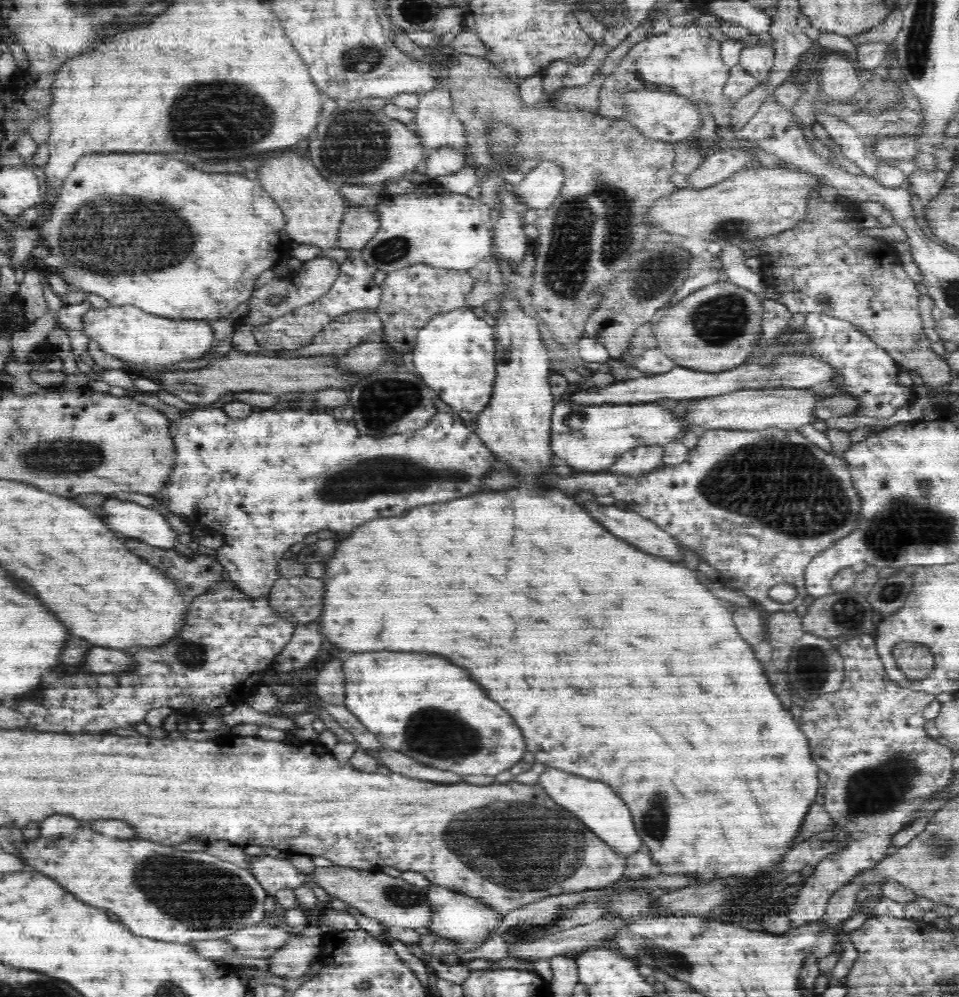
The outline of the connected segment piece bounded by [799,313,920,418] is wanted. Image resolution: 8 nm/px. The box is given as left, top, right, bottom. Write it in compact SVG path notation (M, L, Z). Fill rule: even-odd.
M807 314L799 336L801 338L800 349L804 351L804 354L830 367L830 380L826 381L830 381L829 384L836 386L842 394L856 400L858 406L850 416L892 418L900 408L912 406L914 400L920 397L911 390L912 386L906 386L899 380L901 366L894 360L894 357L850 321L842 320L836 316L828 316L827 314Z

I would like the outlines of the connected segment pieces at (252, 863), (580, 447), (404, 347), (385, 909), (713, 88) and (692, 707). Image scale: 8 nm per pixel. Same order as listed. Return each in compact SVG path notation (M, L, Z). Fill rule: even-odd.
M266 855L261 858L248 857L247 859L251 873L272 896L275 896L280 889L285 887L295 889L307 882L306 875L298 871L287 858Z
M568 392L564 393L560 398L556 399L554 402L554 408L552 408L552 414L550 416L550 452L554 456L558 456L560 460L564 460L570 468L574 468L574 470L580 470L580 473L590 473L590 474L598 474L602 472L602 470L610 470L616 461L622 457L627 451L631 451L636 449L637 447L640 449L645 449L646 446L652 445L653 443L659 443L660 445L666 444L672 436L680 437L684 434L684 432L689 428L682 428L682 425L678 423L678 421L674 421L674 416L679 416L677 420L682 422L682 409L677 407L674 404L668 403L636 403L635 405L629 404L620 404L620 403L604 403L604 404L580 404L579 402L574 402L571 400L571 395Z
M417 263L388 274L379 284L381 290L377 313L385 326L386 341L398 352L411 352L417 342L417 332L434 312L448 312L464 307L473 279L466 271L435 268Z
M334 864L331 867L316 868L311 880L310 884L318 884L330 897L341 899L390 929L426 928L431 926L435 918L435 908L431 905L428 890L418 888L402 877L390 877L380 869L362 870Z
M700 25L671 27L663 35L650 34L646 40L631 48L630 54L624 58L618 70L609 74L604 80L599 90L598 114L611 119L624 119L624 113L620 110L619 96L625 91L634 90L632 78L628 74L635 74L644 81L668 86L672 92L683 96L690 103L697 105L699 102L704 102L713 115L718 129L724 129L728 122L726 114L733 102L726 101L722 95L722 86L728 78L729 67L720 57L720 43Z
M532 484L530 486L524 486L524 488L516 488L516 490L506 490L506 492L488 492L488 494L478 494L478 496L466 496L466 498L460 498L460 500L450 500L446 504L430 504L426 508L414 508L402 516L390 516L390 518L374 518L358 528L354 528L344 540L334 544L336 550L330 552L330 556L323 561L324 563L324 576L317 579L317 584L320 584L322 589L322 608L320 608L320 616L318 616L318 626L320 626L320 632L323 634L322 642L330 642L332 646L336 648L342 648L342 650L348 650L348 652L374 652L374 650L398 650L398 652L426 652L426 654L438 654L442 658L446 658L448 662L464 668L470 678L486 690L486 694L490 696L490 700L494 700L496 704L500 704L516 723L516 726L520 728L520 732L524 737L525 747L531 752L536 762L542 762L548 767L560 768L560 770L566 770L566 772L572 772L572 774L580 774L580 776L586 776L586 778L598 778L598 780L606 780L608 784L612 784L612 788L626 800L626 804L630 806L632 817L634 818L634 825L637 828L637 833L643 840L644 847L650 852L650 856L653 862L661 862L663 864L663 874L684 874L684 872L700 872L702 878L697 878L697 881L706 880L710 876L726 876L726 874L754 874L758 872L760 868L764 868L766 864L778 860L786 850L788 850L788 842L794 838L798 826L802 824L802 818L808 810L808 806L814 803L814 797L817 795L818 790L818 765L811 756L806 737L802 735L800 729L798 729L797 721L793 719L793 716L789 713L789 710L782 707L782 703L778 701L776 694L770 688L766 676L762 676L762 664L758 664L758 660L754 660L754 652L750 652L750 644L746 644L736 628L734 628L734 622L730 620L731 614L722 606L720 598L716 598L704 584L698 582L698 578L694 574L694 571L690 570L681 563L676 564L677 561L666 560L666 558L660 558L660 556L652 556L652 554L646 554L630 544L626 544L624 540L618 540L616 536L608 534L600 524L596 524L586 512L582 512L582 508L578 508L574 502L570 502L570 498L566 498L562 492L558 490L552 490L552 492L546 492L542 488L534 488ZM466 588L468 588L468 594L472 592L474 596L482 596L482 598L434 598L434 596L466 596ZM722 780L732 780L732 784L724 784ZM742 786L748 786L752 788L752 796L736 796L738 792L744 792Z

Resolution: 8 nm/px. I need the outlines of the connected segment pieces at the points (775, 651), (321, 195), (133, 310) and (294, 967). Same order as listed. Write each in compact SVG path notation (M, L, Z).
M778 610L764 622L765 640L772 645L770 664L777 670L785 671L794 642L805 633L801 618L794 610Z
M294 150L272 152L258 166L256 174L264 190L276 200L285 215L285 230L296 243L313 244L321 249L335 248L338 228L348 208L333 182L326 180L311 159Z
M108 304L105 308L88 306L80 316L80 331L94 340L106 354L138 365L173 364L188 358L200 358L211 348L212 327L207 319L170 318L150 314L135 304Z
M321 936L300 939L289 938L282 946L274 948L268 956L268 974L273 978L300 978L308 971L311 961L319 955Z

